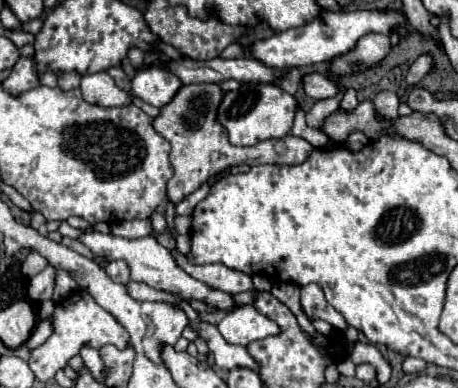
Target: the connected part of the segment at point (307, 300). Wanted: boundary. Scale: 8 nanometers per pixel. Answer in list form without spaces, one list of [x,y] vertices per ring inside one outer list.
[[[307,284],[307,286],[301,288],[301,308],[305,310],[305,314],[307,314],[309,320],[321,318],[321,320],[329,322],[339,332],[347,330],[345,318],[325,300],[325,294],[323,294],[321,286]]]

